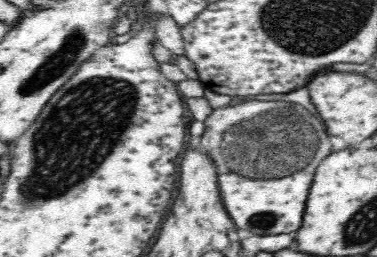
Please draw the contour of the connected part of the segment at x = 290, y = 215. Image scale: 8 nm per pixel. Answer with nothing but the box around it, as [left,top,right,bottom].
[197,100,333,235]

